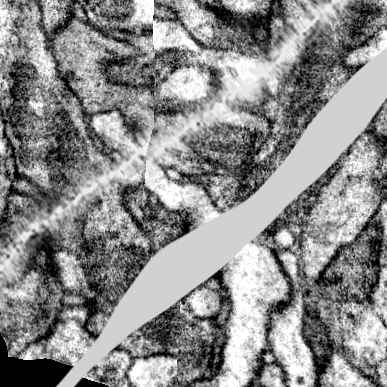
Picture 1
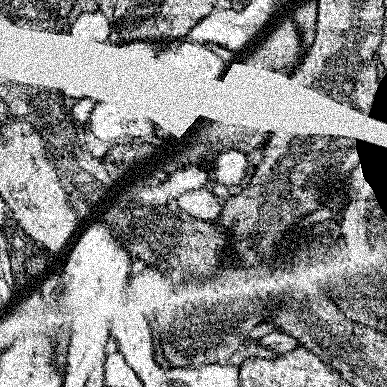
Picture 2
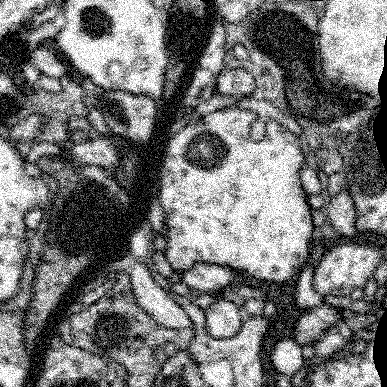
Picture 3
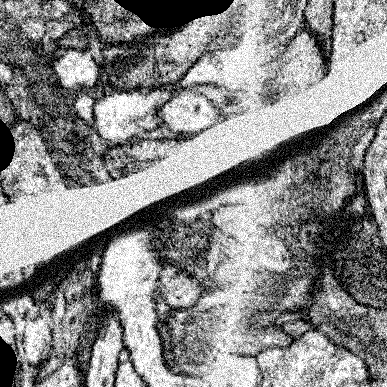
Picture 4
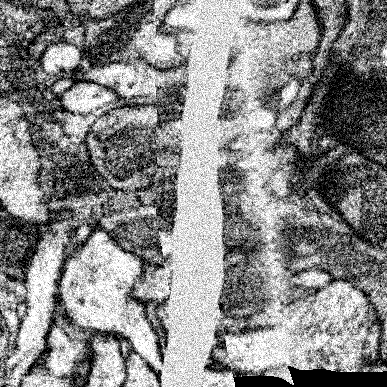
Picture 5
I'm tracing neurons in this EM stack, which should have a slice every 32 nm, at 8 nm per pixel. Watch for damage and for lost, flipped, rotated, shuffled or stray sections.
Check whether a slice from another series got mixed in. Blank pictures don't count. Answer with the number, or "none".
3

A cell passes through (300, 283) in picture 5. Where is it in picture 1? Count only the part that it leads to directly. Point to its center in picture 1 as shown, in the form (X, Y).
(80, 313)

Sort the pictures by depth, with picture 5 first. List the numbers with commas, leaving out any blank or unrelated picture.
5, 2, 4, 1

